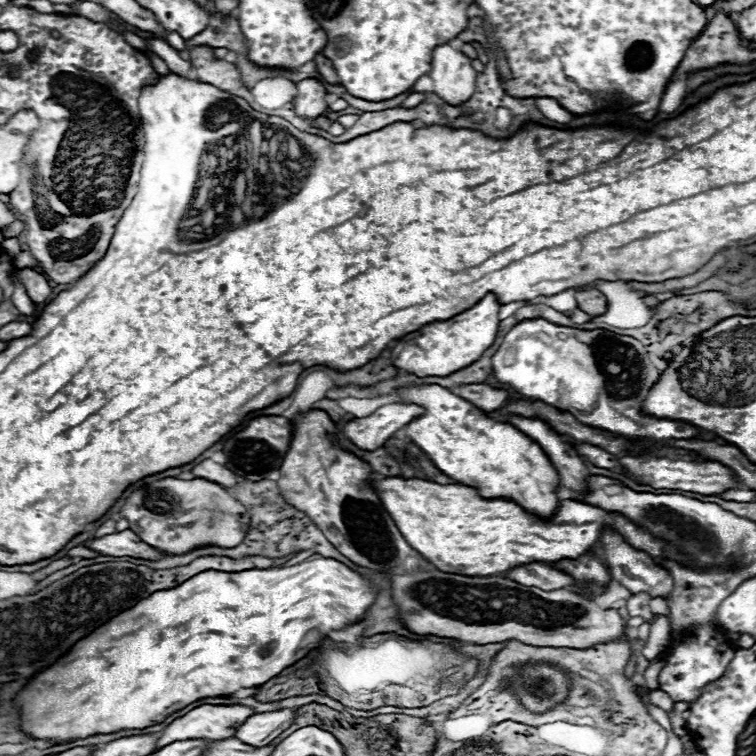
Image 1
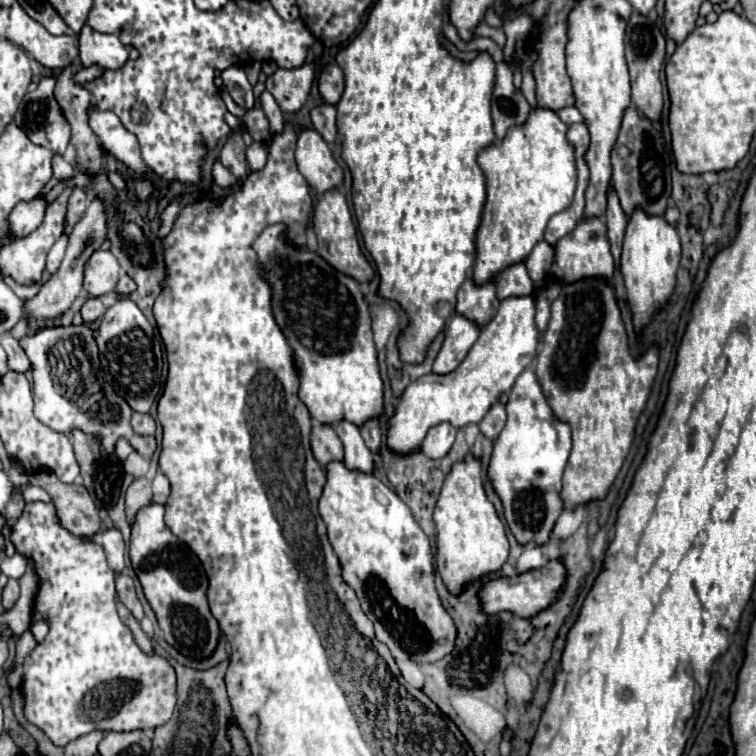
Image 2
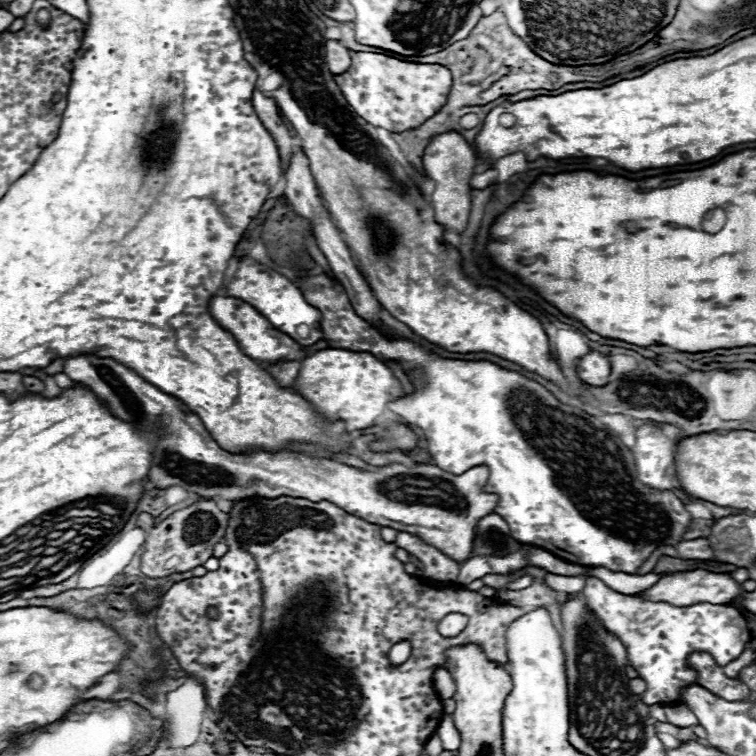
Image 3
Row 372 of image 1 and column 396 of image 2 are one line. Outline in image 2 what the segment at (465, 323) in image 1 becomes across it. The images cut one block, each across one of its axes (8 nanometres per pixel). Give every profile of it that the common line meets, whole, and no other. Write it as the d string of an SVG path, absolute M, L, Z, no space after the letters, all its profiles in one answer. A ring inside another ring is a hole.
M510 296L502 300L496 316L490 324L486 324L464 362L454 372L446 376L428 374L408 386L394 418L390 420L388 446L392 450L418 450L428 428L440 422L452 422L456 428L480 422L490 406L512 388L518 374L522 374L536 358L540 330L534 322L534 314L534 296Z

